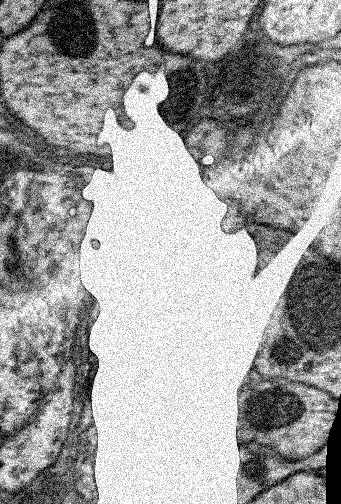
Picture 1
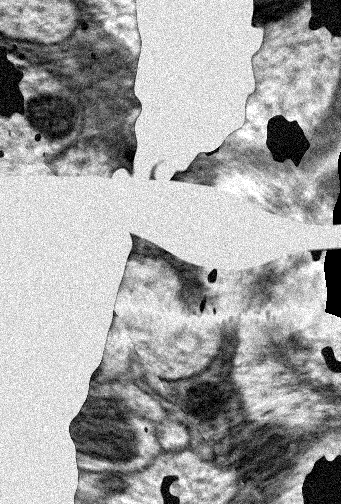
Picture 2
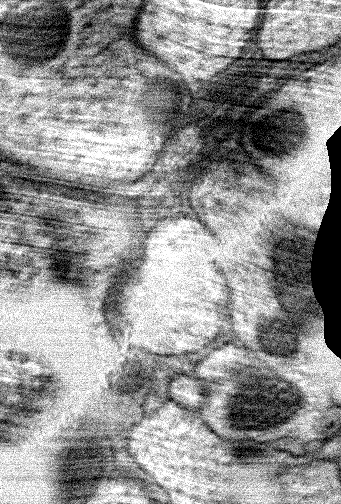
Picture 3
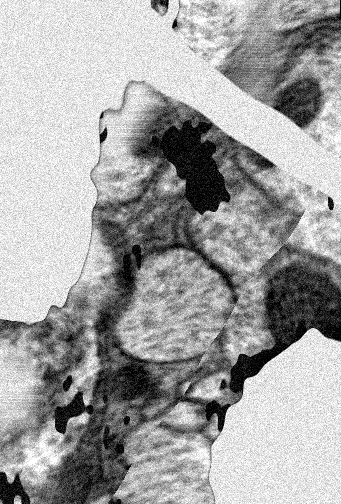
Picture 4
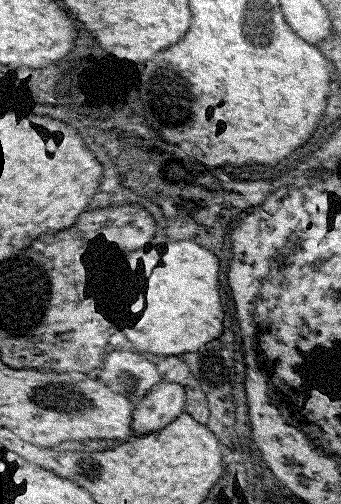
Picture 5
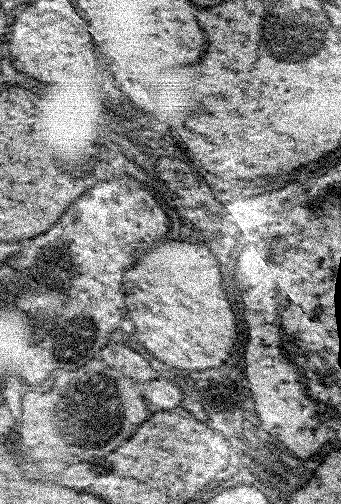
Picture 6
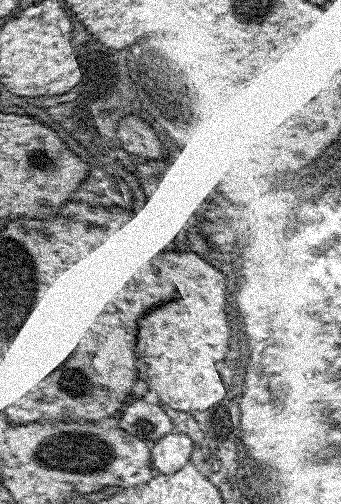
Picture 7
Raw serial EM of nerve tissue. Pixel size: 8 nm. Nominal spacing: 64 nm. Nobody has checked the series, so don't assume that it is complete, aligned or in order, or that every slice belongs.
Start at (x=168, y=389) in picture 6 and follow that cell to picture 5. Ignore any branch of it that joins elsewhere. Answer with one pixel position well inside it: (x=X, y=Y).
(x=166, y=402)

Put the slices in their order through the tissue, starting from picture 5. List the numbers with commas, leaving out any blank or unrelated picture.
5, 7, 1, 4, 3, 2, 6

